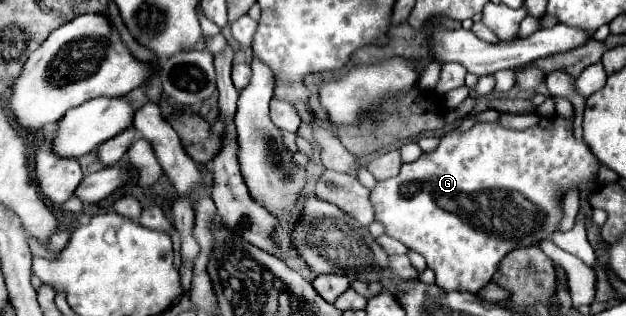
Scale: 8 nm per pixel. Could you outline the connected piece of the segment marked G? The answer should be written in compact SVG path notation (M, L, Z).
M557 116L549 128L535 124L525 130L505 128L497 122L477 122L471 130L443 134L433 152L423 152L419 160L403 164L399 176L377 182L371 190L371 204L375 208L375 220L387 228L387 234L427 260L427 266L437 274L439 286L477 294L489 284L509 250L537 246L541 240L551 238L563 218L561 200L565 194L569 190L579 192L597 172L599 162L587 144L573 136L571 120Z

